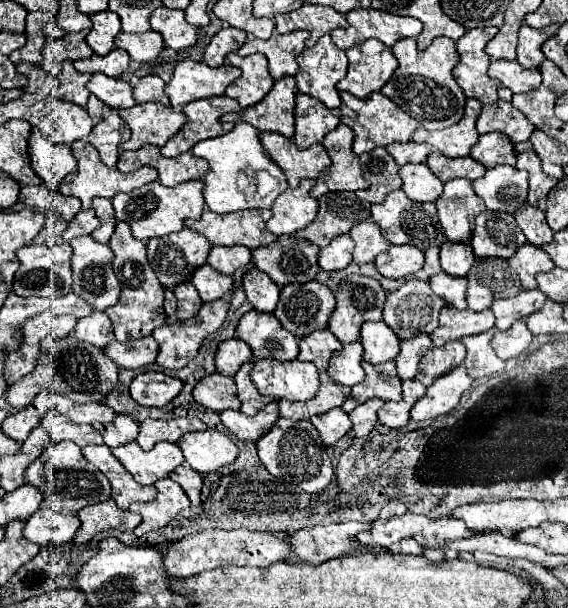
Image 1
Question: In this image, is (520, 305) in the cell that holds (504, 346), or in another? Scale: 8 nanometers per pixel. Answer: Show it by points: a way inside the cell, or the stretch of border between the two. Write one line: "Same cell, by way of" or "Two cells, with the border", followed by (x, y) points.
Two cells, with the border (496, 330), (505, 331), (511, 328), (511, 326), (515, 322), (518, 322), (519, 320), (525, 321)

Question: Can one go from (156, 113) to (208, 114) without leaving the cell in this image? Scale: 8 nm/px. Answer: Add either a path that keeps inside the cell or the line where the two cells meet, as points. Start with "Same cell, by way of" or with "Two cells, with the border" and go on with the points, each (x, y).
Two cells, with the border (161, 149), (186, 124), (187, 117), (183, 114), (182, 107)

